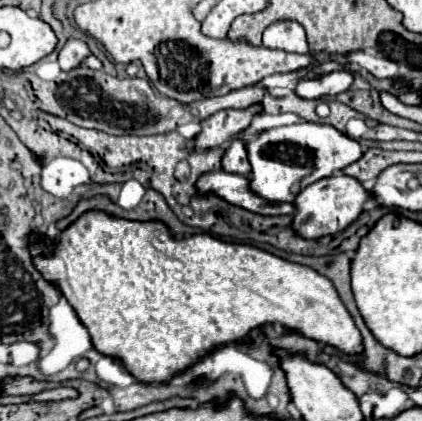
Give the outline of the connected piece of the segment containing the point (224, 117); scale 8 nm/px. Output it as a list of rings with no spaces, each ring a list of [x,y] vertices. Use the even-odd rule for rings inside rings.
[[[254,103],[246,109],[226,109],[214,113],[210,119],[204,119],[202,131],[196,135],[196,149],[212,149],[220,147],[224,141],[234,139],[240,131],[244,131],[252,117],[260,113],[260,103]]]

